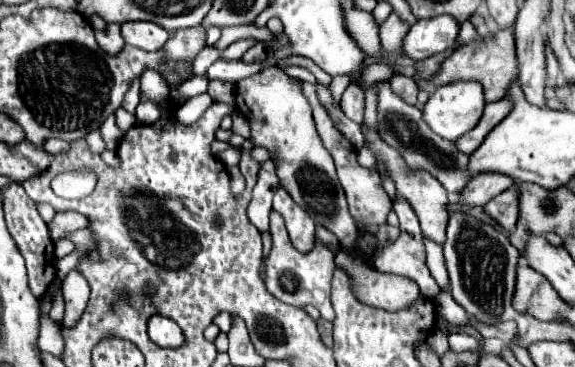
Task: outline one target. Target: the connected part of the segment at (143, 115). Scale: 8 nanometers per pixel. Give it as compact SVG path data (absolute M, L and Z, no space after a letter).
M141 100L136 108L137 122L141 124L154 123L160 118L160 114L158 105L150 101Z

